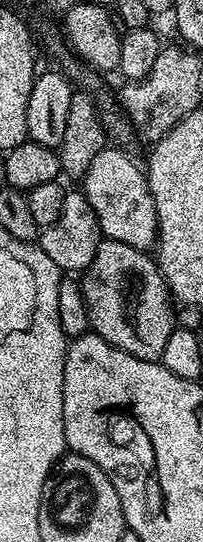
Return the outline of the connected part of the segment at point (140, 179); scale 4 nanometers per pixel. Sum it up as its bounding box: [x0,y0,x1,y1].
[80,145,158,252]

